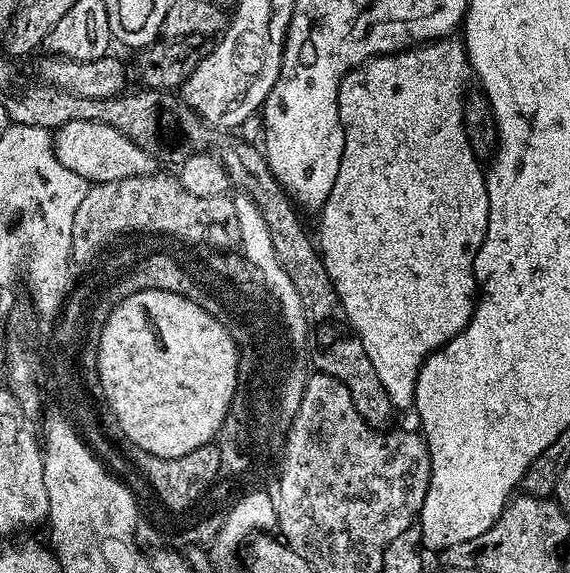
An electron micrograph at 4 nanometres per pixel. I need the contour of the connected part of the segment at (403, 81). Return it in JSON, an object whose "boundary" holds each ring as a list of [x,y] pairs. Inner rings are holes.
{"boundary":[[[448,37],[437,39],[434,43],[422,44],[409,51],[399,51],[396,55],[376,55],[368,59],[365,66],[356,67],[349,72],[339,86],[339,116],[345,133],[345,149],[337,181],[333,181],[333,193],[329,193],[322,211],[317,215],[317,246],[322,254],[325,269],[335,286],[335,292],[339,294],[344,313],[347,314],[347,322],[364,345],[366,353],[369,353],[378,380],[384,385],[385,393],[395,409],[414,408],[415,386],[421,365],[427,360],[428,355],[444,347],[449,340],[456,339],[465,330],[477,302],[475,258],[485,241],[489,221],[489,197],[484,168],[480,160],[475,158],[463,124],[463,86],[467,83],[467,75],[469,79],[467,50],[458,38]]]}

